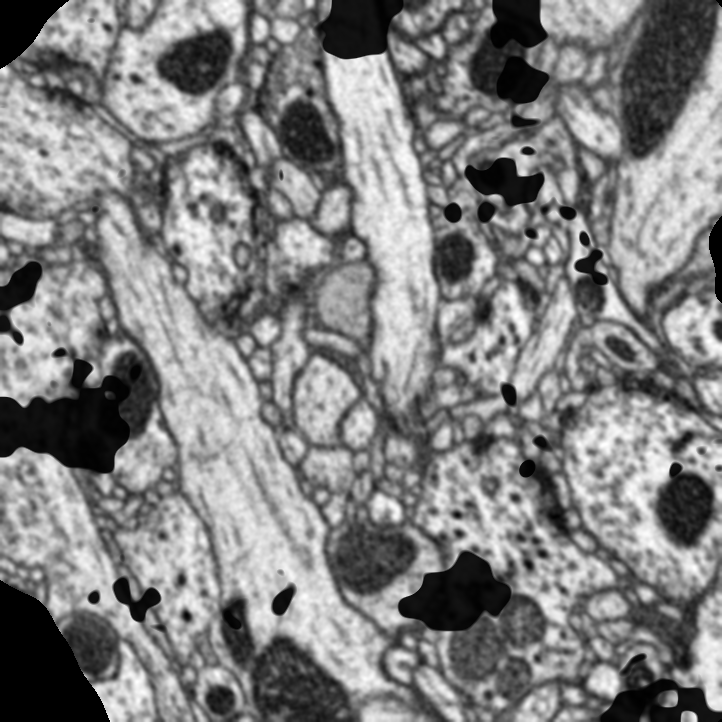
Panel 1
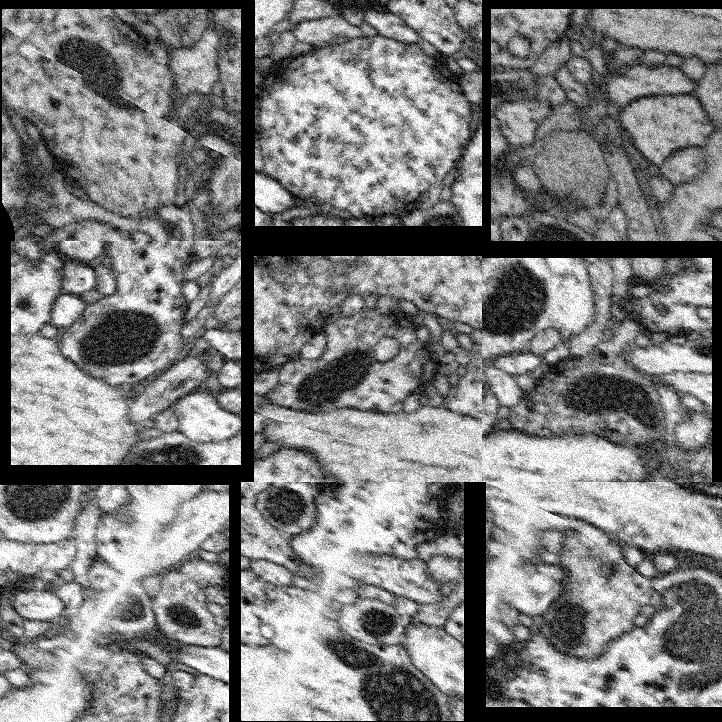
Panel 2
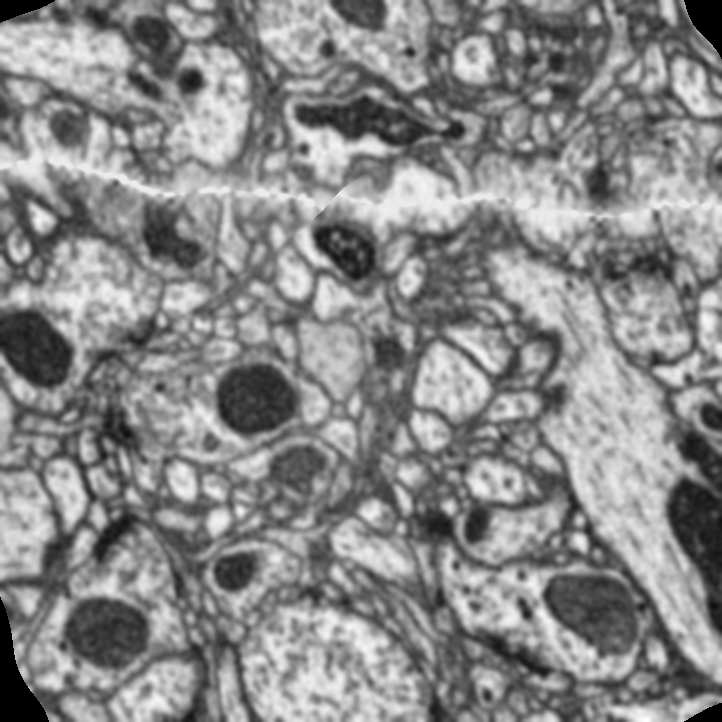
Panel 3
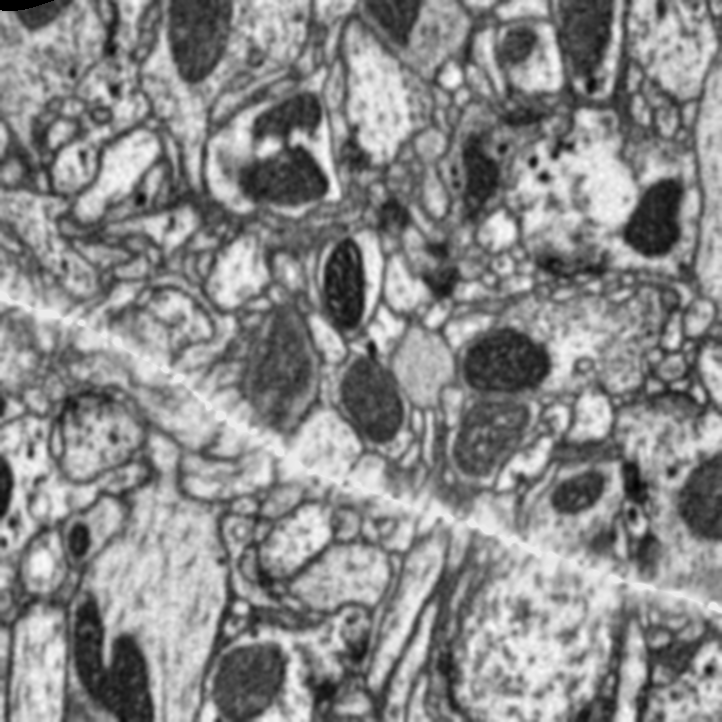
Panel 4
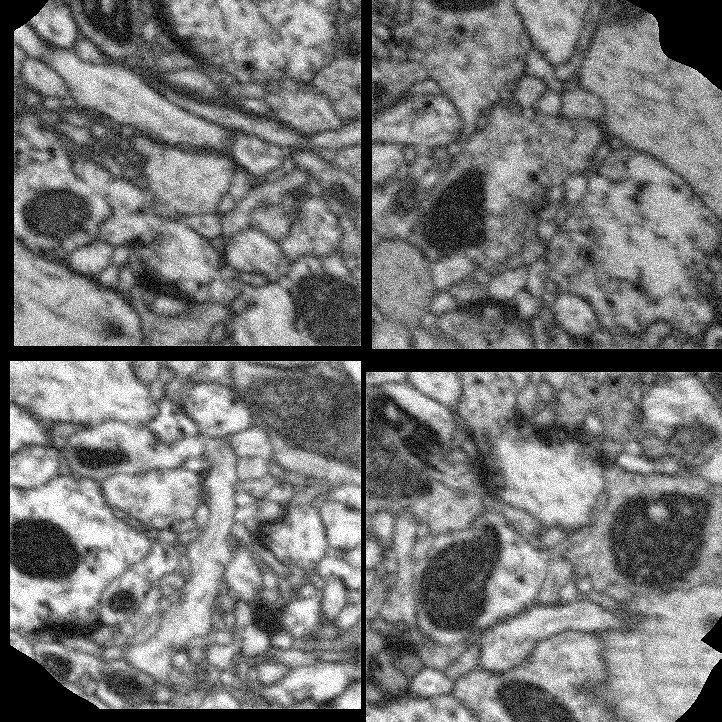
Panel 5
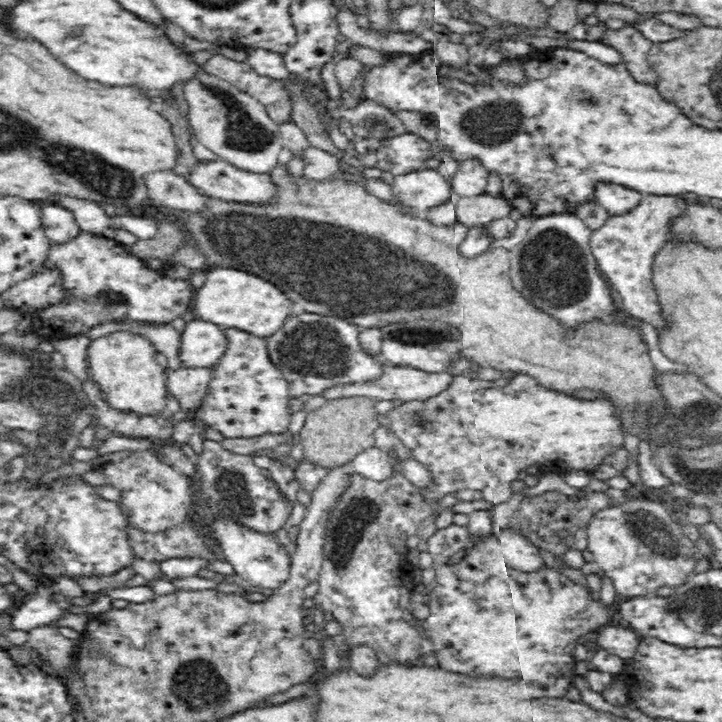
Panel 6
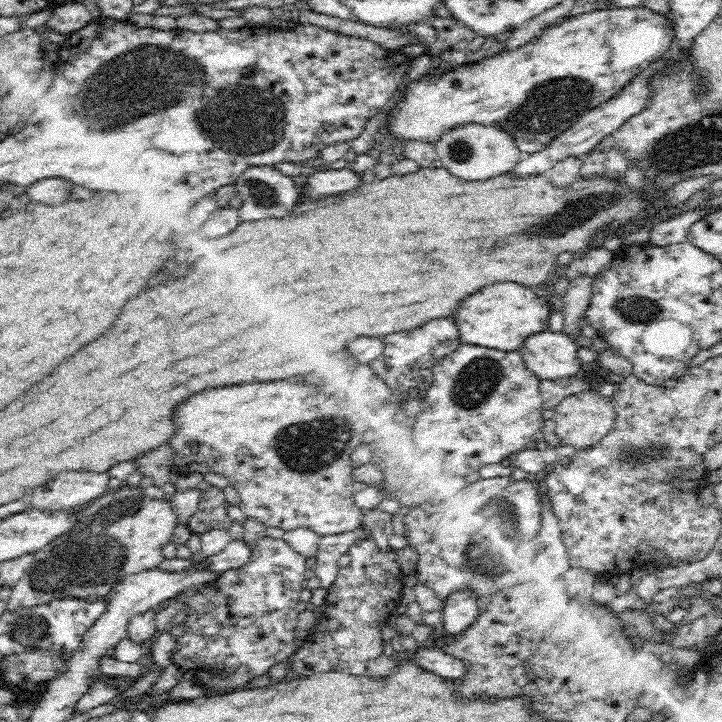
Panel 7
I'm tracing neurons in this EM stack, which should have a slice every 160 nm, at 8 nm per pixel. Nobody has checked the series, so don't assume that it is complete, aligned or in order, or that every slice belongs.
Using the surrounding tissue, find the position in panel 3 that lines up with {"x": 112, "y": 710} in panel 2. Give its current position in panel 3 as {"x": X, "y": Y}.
{"x": 120, "y": 593}

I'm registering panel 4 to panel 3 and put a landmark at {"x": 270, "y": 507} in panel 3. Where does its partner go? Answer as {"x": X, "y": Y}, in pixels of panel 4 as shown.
{"x": 531, "y": 452}

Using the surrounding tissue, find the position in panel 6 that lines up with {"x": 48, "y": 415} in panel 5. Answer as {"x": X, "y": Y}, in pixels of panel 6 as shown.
{"x": 142, "y": 86}

